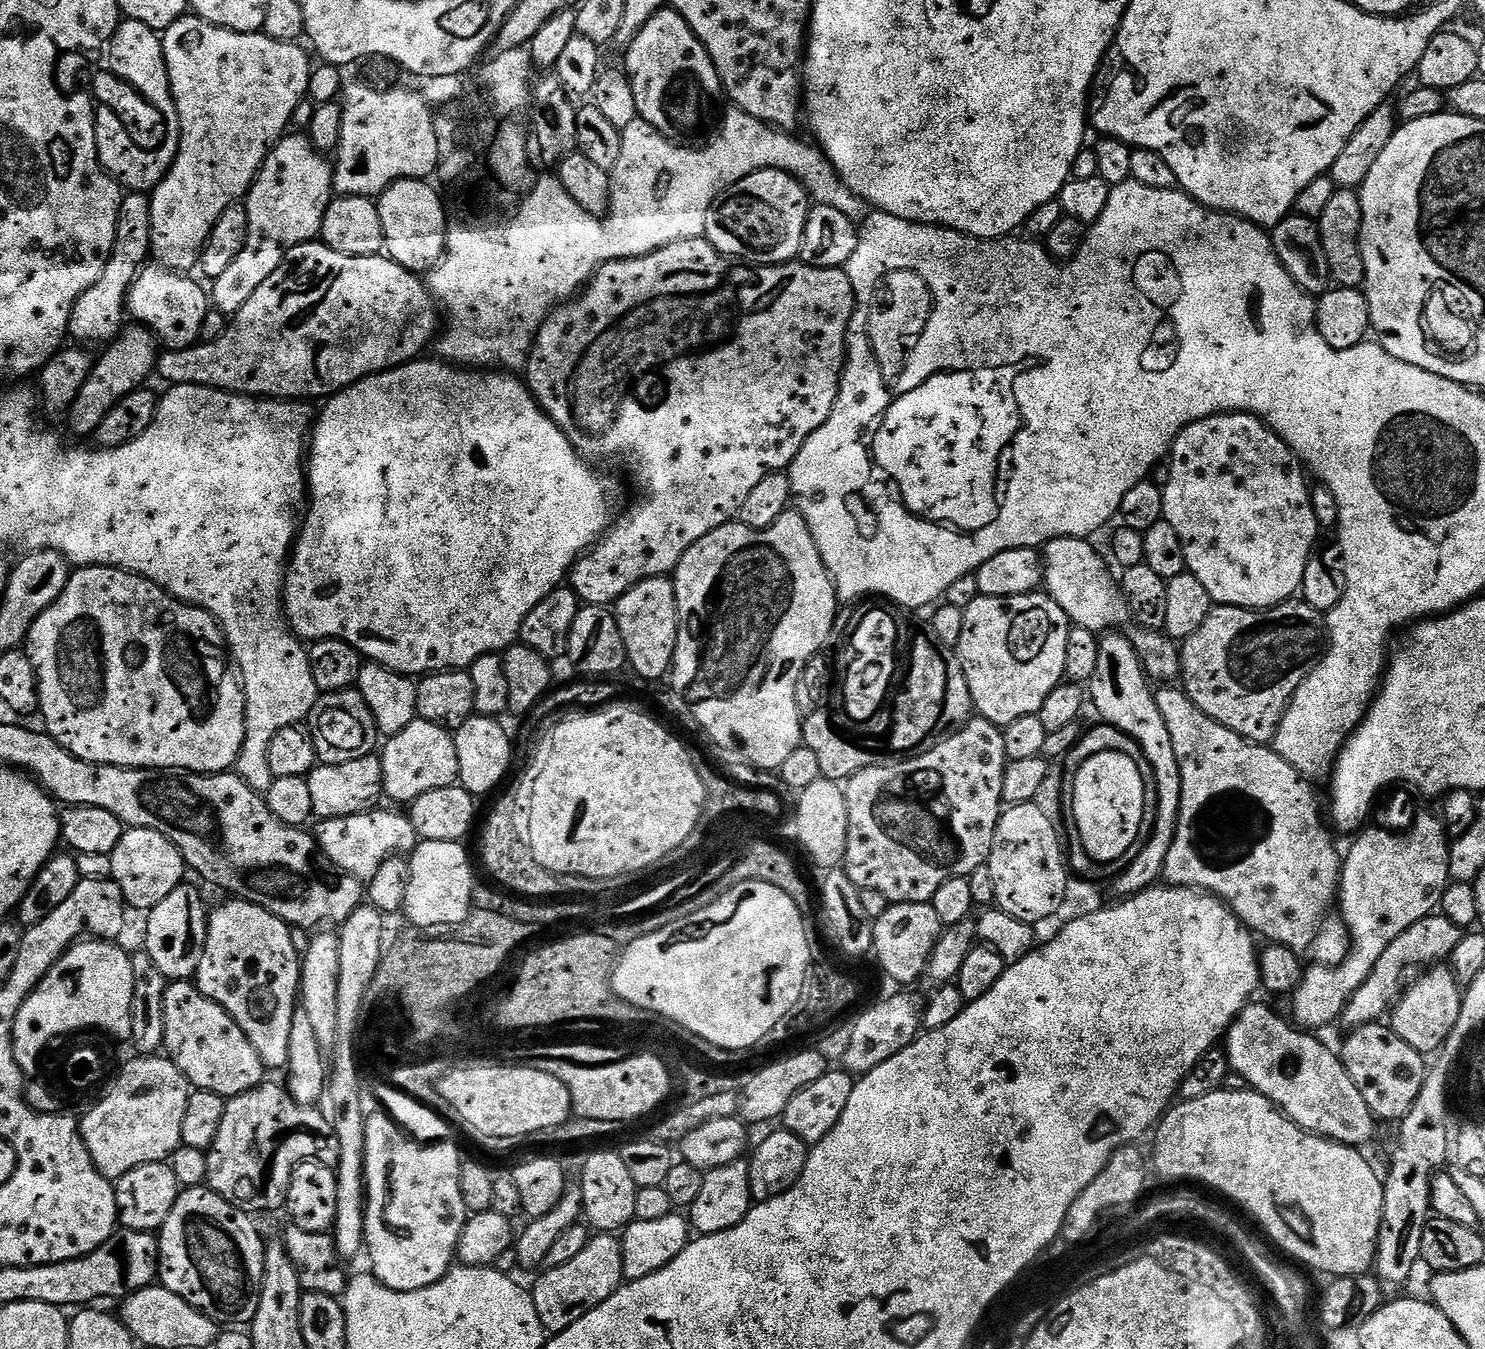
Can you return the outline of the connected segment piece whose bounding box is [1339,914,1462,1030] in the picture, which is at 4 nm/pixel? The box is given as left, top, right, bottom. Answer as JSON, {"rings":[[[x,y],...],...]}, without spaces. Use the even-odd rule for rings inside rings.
{"rings":[[[1433,914],[1422,918],[1422,922],[1414,922],[1414,926],[1406,930],[1406,934],[1398,934],[1398,938],[1394,938],[1394,942],[1386,946],[1386,951],[1382,958],[1378,958],[1374,970],[1370,970],[1366,982],[1362,982],[1360,989],[1349,998],[1339,1023],[1345,1024],[1345,1029],[1351,1030],[1361,1028],[1364,1024],[1383,1021],[1405,991],[1406,981],[1409,979],[1408,971],[1411,968],[1423,969],[1425,966],[1436,966],[1447,961],[1454,946],[1458,946],[1461,935],[1461,928],[1454,926],[1454,922],[1450,922],[1443,914]]]}

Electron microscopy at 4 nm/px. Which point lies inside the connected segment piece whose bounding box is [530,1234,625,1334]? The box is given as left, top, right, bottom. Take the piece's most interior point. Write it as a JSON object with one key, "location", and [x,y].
{"location":[568,1292]}

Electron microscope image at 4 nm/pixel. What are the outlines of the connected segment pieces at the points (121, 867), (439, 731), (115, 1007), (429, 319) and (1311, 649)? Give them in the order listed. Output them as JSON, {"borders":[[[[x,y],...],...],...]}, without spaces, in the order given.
{"borders":[[[[128,828],[121,834],[121,840],[114,846],[111,879],[122,890],[124,903],[129,909],[141,908],[144,914],[152,911],[160,902],[170,898],[176,888],[185,883],[186,865],[182,854],[158,830]]],[[[417,718],[397,736],[387,737],[385,744],[388,745],[385,746],[384,752],[382,748],[379,753],[384,775],[382,792],[385,797],[389,796],[390,799],[408,806],[428,792],[451,788],[459,781],[458,750],[453,733],[449,729]]],[[[95,938],[77,942],[65,952],[56,965],[49,970],[46,978],[22,1002],[22,1010],[14,1018],[12,1031],[12,1045],[14,1058],[18,1066],[24,1071],[25,1077],[32,1078],[36,1075],[36,1067],[42,1059],[48,1044],[55,1036],[75,1034],[80,1031],[83,1024],[88,1024],[93,1030],[101,1033],[109,1032],[118,1039],[127,1041],[132,1034],[132,1003],[134,1002],[134,970],[132,969],[132,956],[124,953],[119,948],[119,943]]],[[[323,242],[299,244],[288,251],[288,255],[284,257],[278,270],[274,270],[274,274],[270,274],[270,278],[266,278],[266,282],[262,282],[258,290],[254,290],[250,302],[246,302],[246,306],[242,306],[242,310],[238,310],[235,316],[231,317],[230,323],[218,339],[200,342],[190,348],[161,351],[156,361],[156,372],[168,383],[168,386],[193,384],[217,388],[223,392],[234,392],[237,396],[275,398],[289,402],[308,402],[311,401],[311,396],[327,398],[335,396],[344,388],[349,388],[351,384],[357,384],[359,380],[364,380],[367,376],[372,376],[375,372],[387,372],[389,368],[397,368],[400,364],[407,364],[408,361],[417,359],[423,353],[420,351],[431,342],[432,335],[434,335],[433,340],[437,335],[436,312],[438,313],[438,305],[432,293],[428,291],[427,283],[417,273],[406,270],[398,262],[389,260],[387,255],[351,256],[342,254]]],[[[1296,598],[1291,602],[1278,604],[1274,608],[1266,608],[1257,610],[1255,608],[1230,608],[1227,606],[1213,607],[1212,613],[1206,618],[1206,622],[1202,622],[1202,626],[1198,626],[1198,630],[1194,630],[1194,634],[1189,640],[1183,641],[1182,647],[1179,649],[1180,654],[1180,671],[1182,673],[1183,691],[1198,706],[1198,710],[1202,710],[1210,718],[1214,718],[1214,722],[1218,722],[1222,726],[1226,726],[1230,730],[1234,730],[1234,734],[1238,734],[1244,740],[1251,740],[1254,744],[1267,745],[1269,742],[1275,741],[1276,728],[1280,724],[1280,720],[1284,716],[1284,712],[1288,708],[1288,703],[1295,700],[1298,686],[1302,686],[1302,682],[1320,663],[1326,651],[1326,620],[1318,610],[1314,610],[1309,604],[1305,604],[1303,599]]]]}

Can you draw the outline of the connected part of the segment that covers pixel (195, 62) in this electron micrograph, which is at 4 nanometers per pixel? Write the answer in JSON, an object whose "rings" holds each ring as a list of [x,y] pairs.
{"rings":[[[185,14],[175,20],[170,27],[163,29],[162,39],[164,42],[164,57],[166,58],[166,70],[168,81],[172,87],[172,101],[176,103],[178,118],[180,119],[180,149],[170,166],[170,170],[162,178],[158,187],[152,189],[150,199],[152,202],[152,213],[150,214],[150,226],[152,227],[152,255],[151,259],[159,267],[167,268],[181,274],[187,273],[188,268],[195,269],[200,263],[200,256],[204,253],[204,244],[210,238],[212,228],[222,218],[227,208],[233,207],[239,198],[247,197],[248,189],[256,181],[256,175],[260,172],[265,158],[272,150],[272,145],[280,141],[280,137],[289,131],[292,124],[292,115],[298,110],[299,104],[309,95],[312,82],[314,64],[308,61],[309,53],[299,47],[296,42],[278,42],[274,38],[265,36],[263,31],[258,32],[235,32],[214,26],[210,22],[201,20],[195,14]]]}

